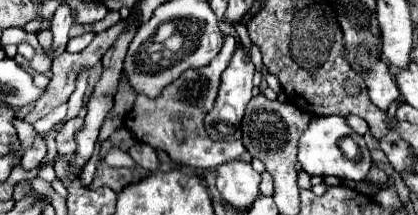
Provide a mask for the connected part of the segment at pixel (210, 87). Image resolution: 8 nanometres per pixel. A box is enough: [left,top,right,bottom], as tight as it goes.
[125,35,245,169]

